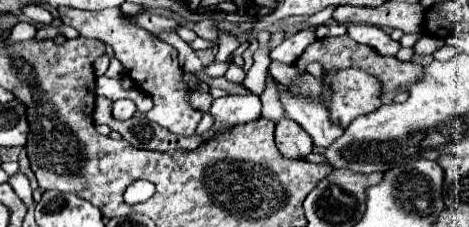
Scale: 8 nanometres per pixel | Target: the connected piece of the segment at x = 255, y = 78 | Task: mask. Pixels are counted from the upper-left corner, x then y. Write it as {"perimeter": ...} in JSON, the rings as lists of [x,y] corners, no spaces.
{"perimeter":[[[259,31],[257,33],[257,41],[261,43],[261,49],[257,49],[255,53],[255,63],[253,67],[247,71],[247,77],[243,81],[243,85],[247,85],[255,95],[261,95],[265,91],[265,79],[267,79],[267,69],[269,69],[269,51],[267,51],[267,43],[269,43],[269,33],[267,31]]]}

